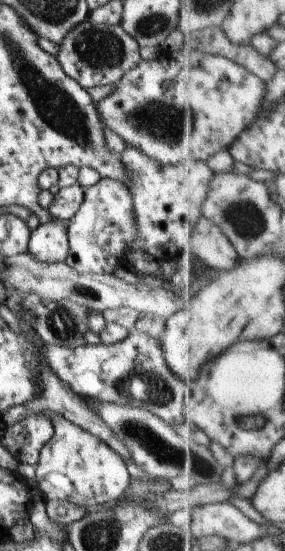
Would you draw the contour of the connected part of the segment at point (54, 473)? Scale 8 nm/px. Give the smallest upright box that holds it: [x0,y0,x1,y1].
[36,414,130,509]

